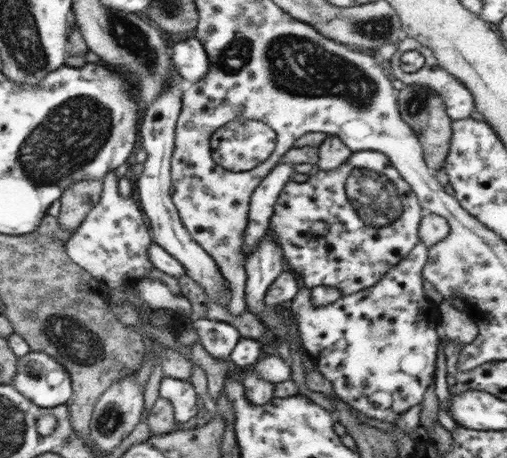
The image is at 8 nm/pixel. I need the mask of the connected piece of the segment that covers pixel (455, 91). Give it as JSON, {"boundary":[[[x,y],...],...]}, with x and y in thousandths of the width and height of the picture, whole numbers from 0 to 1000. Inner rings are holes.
{"boundary":[[[801,79],[799,85],[793,85],[785,94],[783,109],[769,129],[769,144],[777,172],[787,172],[797,186],[832,186],[834,190],[844,190],[862,207],[868,207],[874,214],[880,245],[892,262],[929,258],[929,247],[939,240],[929,201],[899,168],[893,168],[884,155],[878,155],[864,142],[856,116],[821,85]],[[799,111],[826,111],[826,116],[838,124],[836,142],[817,159],[801,159],[791,153],[791,120],[795,120]]]}

